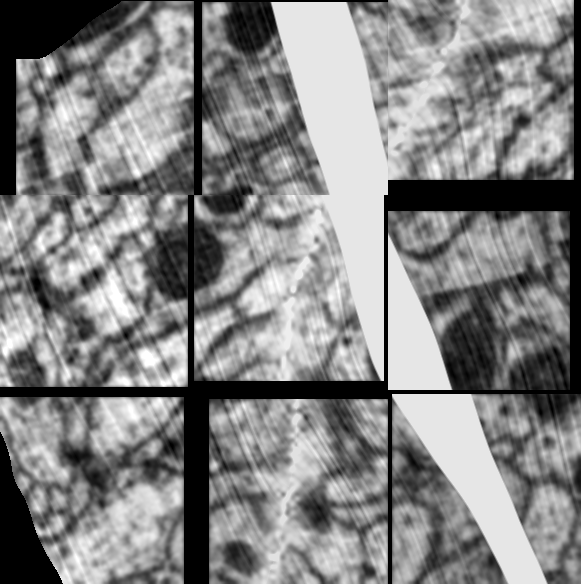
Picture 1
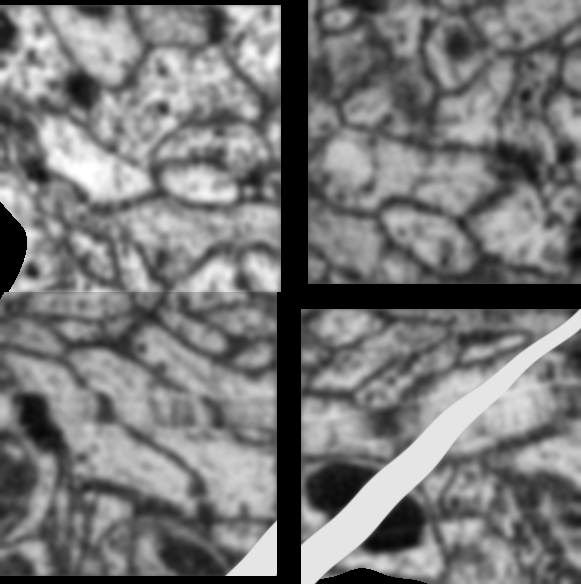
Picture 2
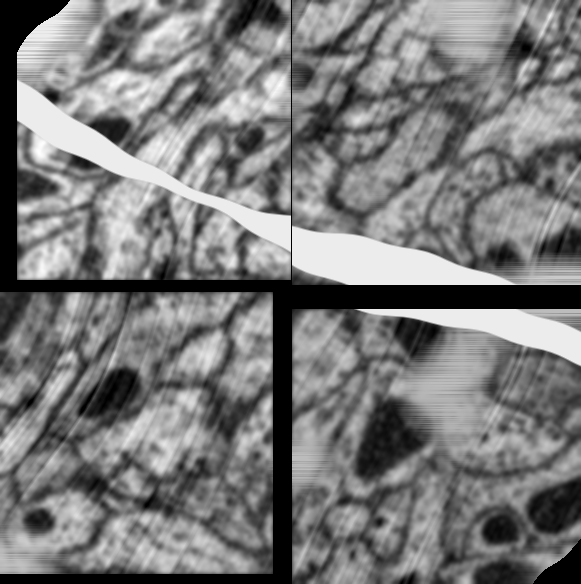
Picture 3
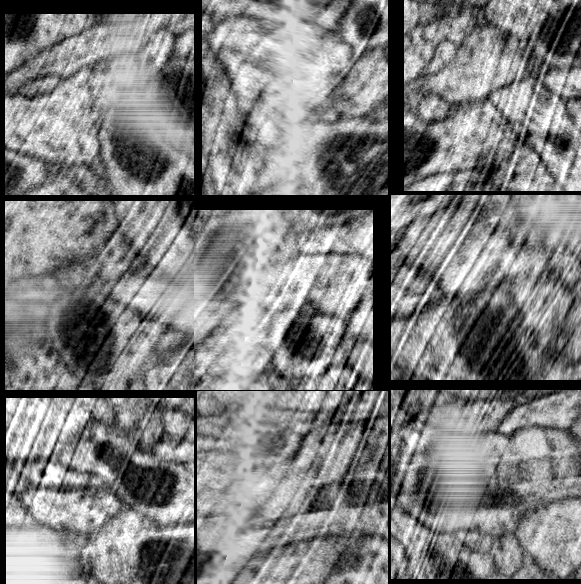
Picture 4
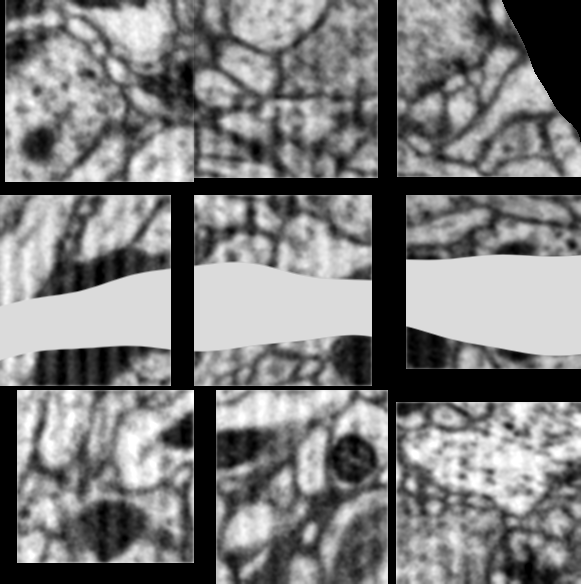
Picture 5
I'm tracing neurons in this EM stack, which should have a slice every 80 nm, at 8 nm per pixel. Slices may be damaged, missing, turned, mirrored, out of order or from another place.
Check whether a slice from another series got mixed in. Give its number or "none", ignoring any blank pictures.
5

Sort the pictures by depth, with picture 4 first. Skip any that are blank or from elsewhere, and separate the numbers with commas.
4, 3, 2, 1

